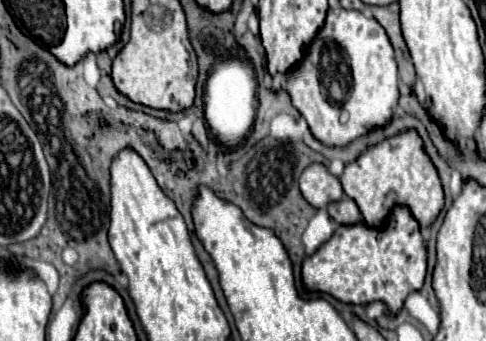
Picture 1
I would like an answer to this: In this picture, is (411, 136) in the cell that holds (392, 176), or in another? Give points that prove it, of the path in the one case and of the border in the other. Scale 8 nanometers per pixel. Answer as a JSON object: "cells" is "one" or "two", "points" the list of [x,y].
{"cells":"one","points":[[401,156]]}

